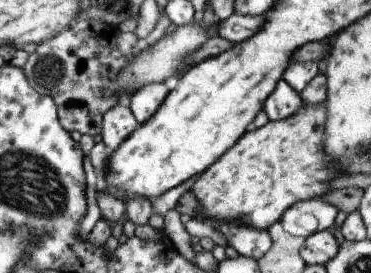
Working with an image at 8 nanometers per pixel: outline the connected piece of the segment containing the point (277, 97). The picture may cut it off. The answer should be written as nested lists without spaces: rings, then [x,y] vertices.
[[[280,79],[274,90],[266,97],[261,109],[270,121],[277,121],[299,111],[302,105],[299,94],[284,79]]]

